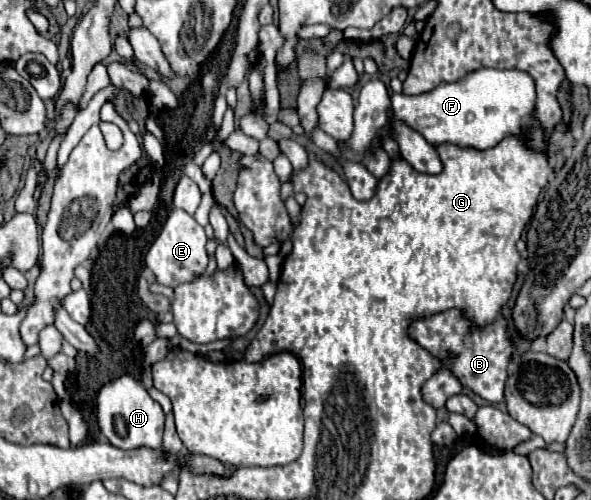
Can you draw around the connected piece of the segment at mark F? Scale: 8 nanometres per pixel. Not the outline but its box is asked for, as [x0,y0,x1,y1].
[390,69,543,149]

